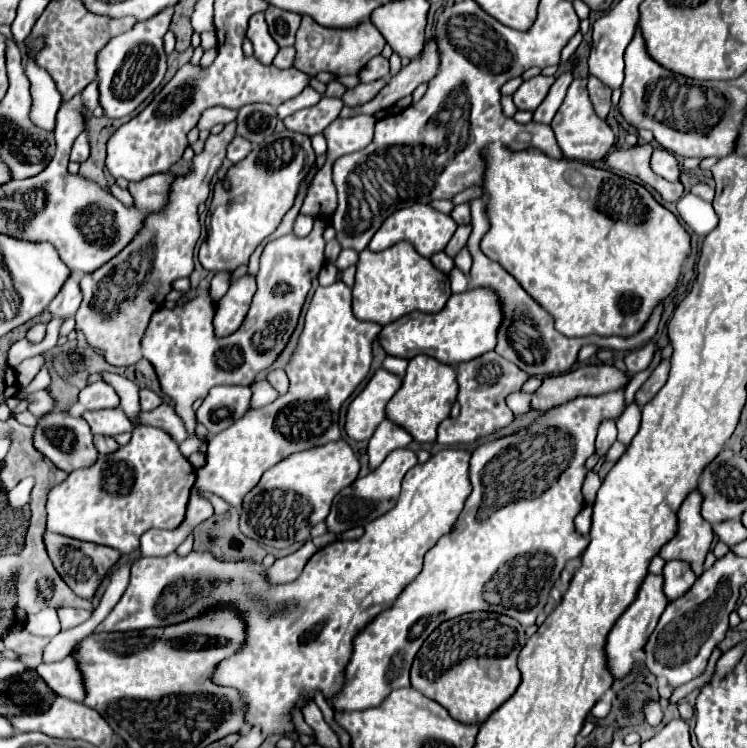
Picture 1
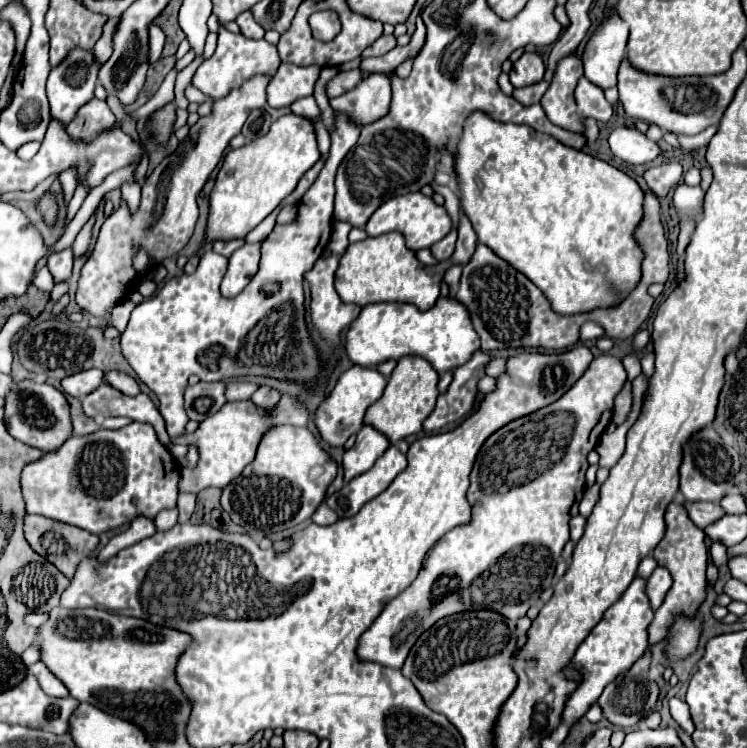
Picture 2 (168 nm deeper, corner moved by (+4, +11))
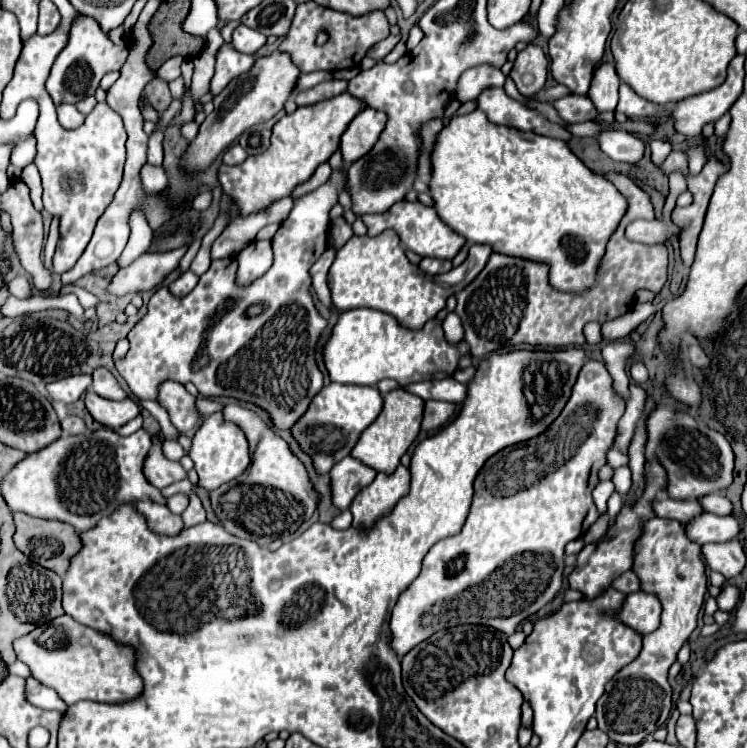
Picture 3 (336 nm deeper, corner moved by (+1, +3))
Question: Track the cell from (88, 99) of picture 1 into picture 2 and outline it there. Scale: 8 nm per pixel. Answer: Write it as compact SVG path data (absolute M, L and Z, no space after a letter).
M118 17L118 19L110 19L110 21L106 23L106 27L104 27L102 39L96 41L96 45L94 45L94 55L96 55L96 59L102 61L102 63L112 55L112 37L114 37L114 31L116 31L116 27L118 27L118 21L120 21L120 17Z

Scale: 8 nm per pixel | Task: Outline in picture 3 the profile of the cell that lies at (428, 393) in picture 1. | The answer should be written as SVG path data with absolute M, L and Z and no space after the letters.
M397 387L385 395L385 405L379 417L361 433L357 445L351 451L351 457L363 461L365 465L373 467L375 471L387 471L391 473L397 465L401 455L409 449L409 445L415 441L415 437L421 431L421 421L423 421L423 407L425 401L403 387Z

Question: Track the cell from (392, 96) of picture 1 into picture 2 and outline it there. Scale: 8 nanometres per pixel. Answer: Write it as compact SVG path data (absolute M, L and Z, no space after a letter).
M374 73L356 85L350 93L330 99L334 111L344 113L352 123L366 127L388 113L390 81L382 73Z

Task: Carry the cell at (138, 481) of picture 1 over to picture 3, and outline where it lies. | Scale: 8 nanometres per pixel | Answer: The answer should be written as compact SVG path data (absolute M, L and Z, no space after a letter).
M99 429L91 435L61 437L39 453L27 455L3 479L3 497L13 511L39 519L55 519L85 533L113 509L95 513L95 507L121 507L125 503L153 501L167 505L163 493L143 475L143 463L151 449L151 437L145 429L129 437L119 437L111 429Z

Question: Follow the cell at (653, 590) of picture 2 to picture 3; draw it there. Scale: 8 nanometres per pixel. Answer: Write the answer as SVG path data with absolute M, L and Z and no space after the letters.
M645 591L631 593L631 595L627 595L625 605L623 605L623 609L617 617L623 623L637 629L639 633L647 635L647 633L651 633L659 627L661 601L657 599L657 595L651 595L651 593L645 593Z

